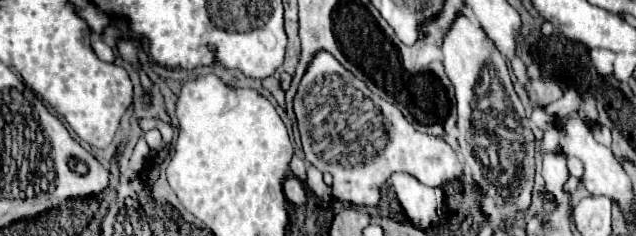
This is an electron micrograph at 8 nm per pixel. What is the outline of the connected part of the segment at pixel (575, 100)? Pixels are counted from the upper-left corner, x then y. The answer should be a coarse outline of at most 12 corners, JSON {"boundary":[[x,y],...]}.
{"boundary":[[568,87],[564,96],[546,106],[545,112],[563,118],[577,111],[581,93]]}

